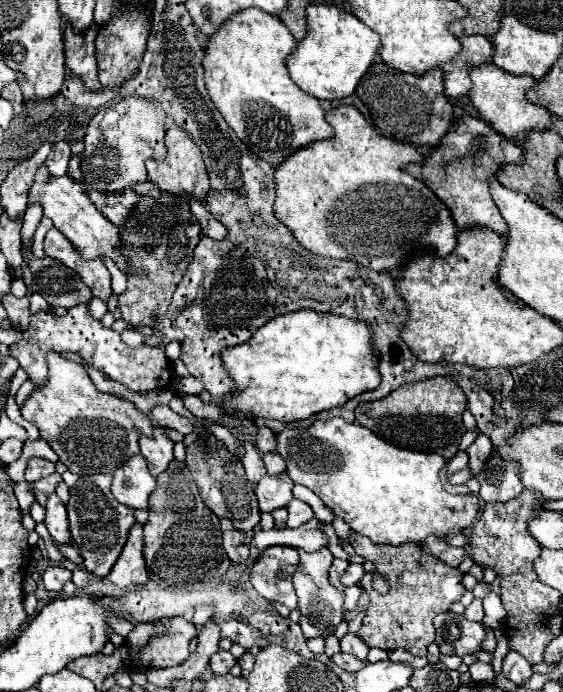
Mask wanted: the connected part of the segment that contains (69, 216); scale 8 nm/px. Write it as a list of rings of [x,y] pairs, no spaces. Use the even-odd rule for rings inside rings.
[[[40,165],[34,177],[34,183],[28,191],[28,203],[40,203],[44,209],[44,217],[52,219],[54,227],[72,241],[72,245],[84,255],[84,259],[94,259],[94,257],[110,257],[114,259],[114,263],[126,271],[126,259],[122,255],[118,255],[116,247],[120,245],[118,239],[118,229],[112,227],[112,223],[108,223],[108,219],[104,219],[104,215],[96,209],[96,205],[88,199],[84,187],[74,181],[68,175],[62,177],[54,177],[50,175],[46,165]]]

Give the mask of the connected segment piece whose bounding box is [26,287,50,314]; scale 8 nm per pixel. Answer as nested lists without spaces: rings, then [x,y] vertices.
[[[31,287],[28,288],[26,297],[30,302],[30,312],[31,314],[38,313],[40,311],[48,311],[50,305],[39,293],[32,290]]]

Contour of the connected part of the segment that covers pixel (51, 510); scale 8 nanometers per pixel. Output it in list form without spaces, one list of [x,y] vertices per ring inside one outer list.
[[[52,493],[46,501],[46,527],[52,535],[54,541],[58,543],[66,543],[68,545],[68,539],[70,539],[70,529],[68,529],[68,515],[66,515],[66,507],[64,503],[60,501],[60,497],[56,493]]]

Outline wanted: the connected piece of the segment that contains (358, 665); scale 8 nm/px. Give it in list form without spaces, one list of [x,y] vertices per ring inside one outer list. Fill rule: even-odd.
[[[338,653],[336,657],[332,657],[332,661],[338,665],[338,667],[342,667],[344,671],[348,671],[348,673],[356,673],[358,669],[362,669],[368,661],[362,661],[362,659],[356,659],[354,655],[350,655],[350,653]]]

